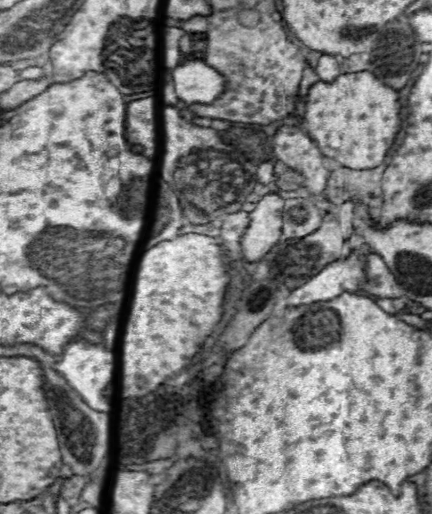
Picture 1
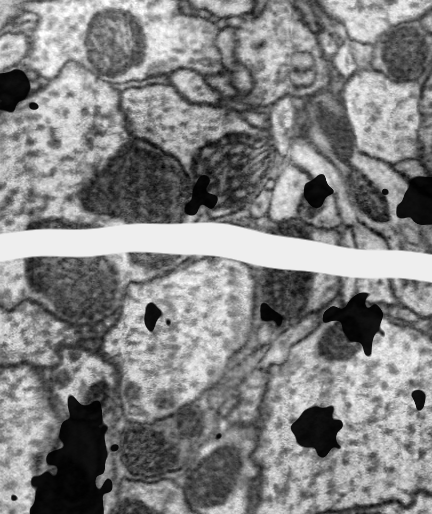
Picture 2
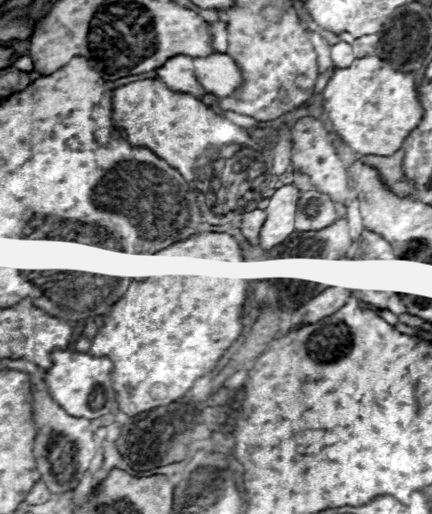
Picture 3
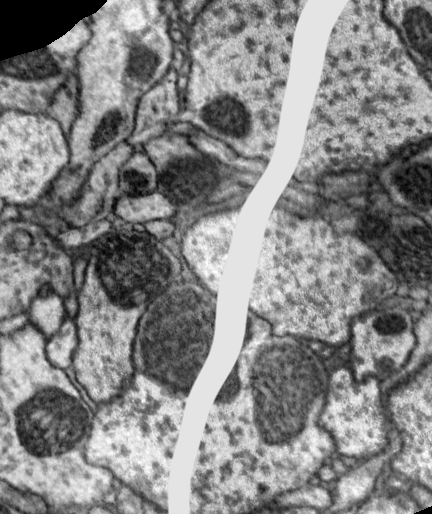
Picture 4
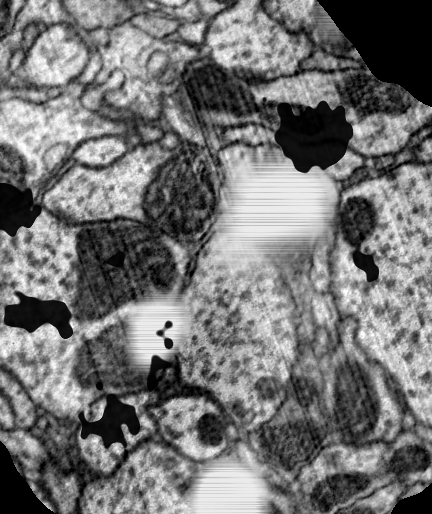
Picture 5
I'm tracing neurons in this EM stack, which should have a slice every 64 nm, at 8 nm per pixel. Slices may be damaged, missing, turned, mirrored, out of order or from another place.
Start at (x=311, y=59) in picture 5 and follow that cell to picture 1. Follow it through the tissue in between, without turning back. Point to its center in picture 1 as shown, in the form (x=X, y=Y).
(x=366, y=186)

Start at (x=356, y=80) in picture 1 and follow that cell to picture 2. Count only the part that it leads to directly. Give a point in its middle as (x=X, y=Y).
(x=383, y=114)

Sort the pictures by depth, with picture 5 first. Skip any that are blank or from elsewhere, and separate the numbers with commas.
5, 2, 4, 3, 1

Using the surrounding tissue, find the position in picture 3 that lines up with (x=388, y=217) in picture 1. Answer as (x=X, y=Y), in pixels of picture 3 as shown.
(x=398, y=205)

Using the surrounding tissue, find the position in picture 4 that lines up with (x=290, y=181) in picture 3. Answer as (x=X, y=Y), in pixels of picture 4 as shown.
(x=117, y=213)

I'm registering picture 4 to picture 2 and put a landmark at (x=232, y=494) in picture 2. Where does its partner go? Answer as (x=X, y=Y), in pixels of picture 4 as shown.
(x=426, y=160)

